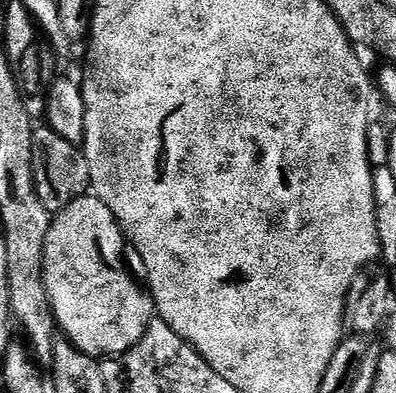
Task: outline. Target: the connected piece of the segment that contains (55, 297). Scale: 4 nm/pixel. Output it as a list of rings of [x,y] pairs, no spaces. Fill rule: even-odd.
[[[85,194],[70,202],[51,217],[44,247],[44,289],[48,292],[51,315],[61,324],[63,335],[67,336],[81,352],[93,358],[108,358],[130,350],[144,337],[144,331],[154,319],[154,305],[151,295],[140,288],[120,268],[108,264],[100,248],[125,247],[126,241],[120,231],[120,223],[110,214],[110,206],[96,196]]]

